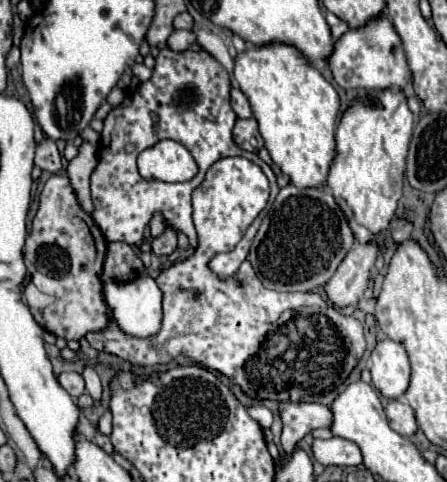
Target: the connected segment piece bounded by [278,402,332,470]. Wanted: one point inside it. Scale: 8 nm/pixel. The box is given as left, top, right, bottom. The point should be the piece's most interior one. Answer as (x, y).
(299, 418)

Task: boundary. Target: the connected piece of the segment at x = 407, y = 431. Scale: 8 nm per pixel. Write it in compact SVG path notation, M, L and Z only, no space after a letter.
M390 400L386 406L386 418L390 422L390 428L402 436L412 436L418 428L414 410L404 400Z

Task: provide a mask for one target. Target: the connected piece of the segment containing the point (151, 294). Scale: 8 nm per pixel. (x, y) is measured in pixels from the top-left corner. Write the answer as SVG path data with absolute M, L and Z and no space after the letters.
M142 274L132 282L106 282L104 284L104 298L112 314L116 316L116 322L126 334L148 338L160 330L160 306L162 306L162 292L156 286L156 282Z

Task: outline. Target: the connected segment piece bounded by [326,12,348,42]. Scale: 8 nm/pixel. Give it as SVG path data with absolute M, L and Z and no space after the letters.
M330 12L326 14L326 22L328 22L330 30L332 30L332 40L334 40L334 42L336 42L336 40L346 32L346 30L348 30L348 26L346 26L340 18L336 18L334 14L330 14Z

